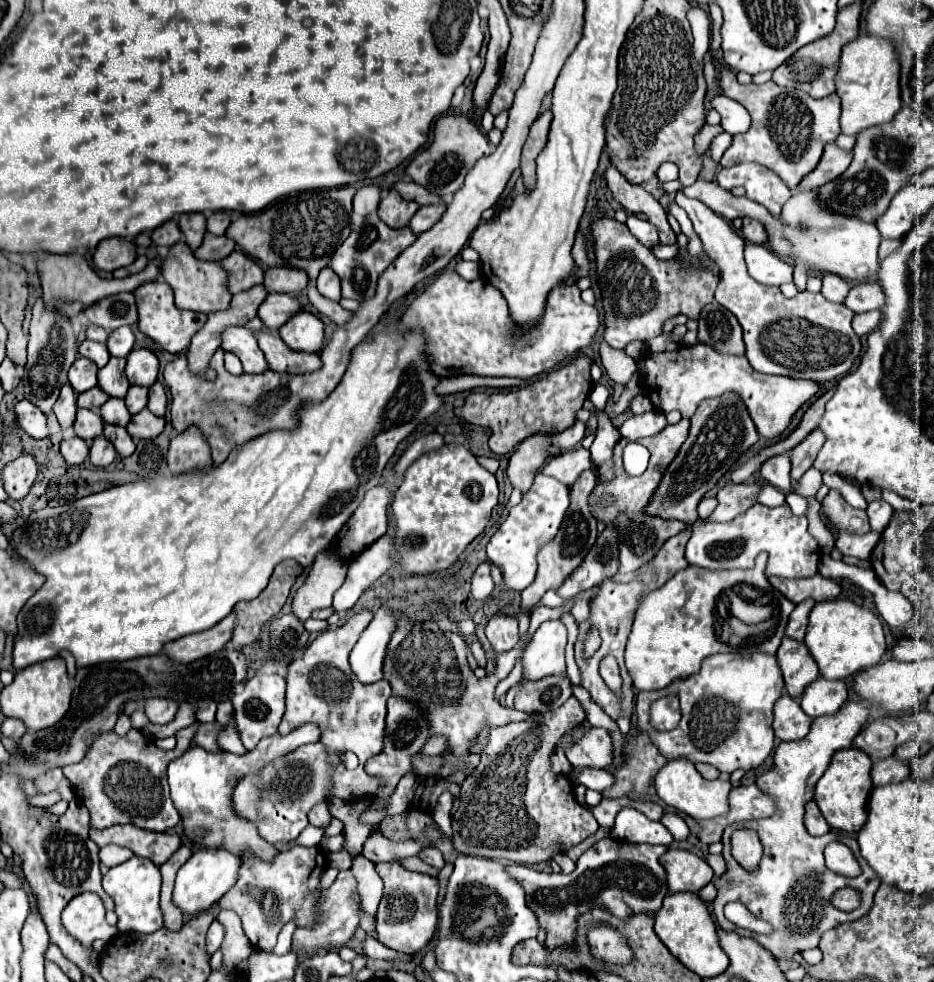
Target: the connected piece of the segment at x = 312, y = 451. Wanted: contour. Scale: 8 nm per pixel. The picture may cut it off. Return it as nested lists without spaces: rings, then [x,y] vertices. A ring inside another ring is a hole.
[[[400,312],[390,314],[388,326],[384,332],[376,334],[374,340],[364,340],[358,344],[352,352],[350,366],[342,378],[342,382],[336,386],[336,390],[320,404],[306,404],[300,412],[300,426],[292,432],[272,430],[260,438],[254,438],[246,442],[244,446],[238,446],[232,450],[232,454],[226,458],[226,462],[220,468],[212,468],[210,474],[180,474],[170,478],[156,478],[152,482],[140,480],[124,486],[114,486],[104,492],[80,498],[68,506],[58,508],[44,508],[38,512],[32,512],[26,522],[16,528],[10,534],[10,544],[14,546],[14,552],[24,558],[30,568],[46,578],[40,590],[26,602],[26,606],[18,614],[18,636],[14,638],[14,652],[12,652],[12,664],[16,670],[22,670],[30,664],[50,660],[58,656],[62,650],[72,652],[76,658],[76,666],[94,666],[102,662],[120,662],[120,660],[132,660],[140,656],[154,656],[160,654],[164,644],[192,634],[192,632],[204,632],[212,626],[216,626],[222,618],[226,618],[234,604],[242,600],[256,598],[268,584],[274,568],[288,558],[298,560],[304,568],[310,568],[314,562],[314,556],[326,548],[332,546],[336,540],[336,534],[340,528],[348,522],[348,518],[358,508],[358,502],[364,498],[364,492],[368,488],[374,488],[382,484],[382,470],[390,456],[396,452],[396,446],[414,432],[418,424],[422,424],[430,414],[434,414],[440,408],[440,396],[436,394],[436,384],[440,382],[438,376],[434,376],[426,364],[424,358],[424,338],[418,332],[398,332],[398,316]]]

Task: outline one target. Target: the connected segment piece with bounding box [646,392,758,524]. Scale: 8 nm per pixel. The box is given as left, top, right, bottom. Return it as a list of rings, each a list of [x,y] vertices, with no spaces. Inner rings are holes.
[[[732,392],[714,400],[706,400],[698,406],[692,416],[692,426],[686,442],[680,448],[680,454],[668,466],[652,502],[646,512],[662,518],[676,518],[686,524],[694,524],[698,520],[696,506],[706,492],[710,492],[718,480],[738,462],[738,458],[748,452],[758,442],[756,426],[744,406],[742,398]]]

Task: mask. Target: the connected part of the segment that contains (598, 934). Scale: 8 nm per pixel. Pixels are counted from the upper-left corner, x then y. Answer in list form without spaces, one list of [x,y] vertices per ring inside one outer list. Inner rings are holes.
[[[603,922],[590,927],[587,940],[592,955],[603,962],[622,964],[632,958],[632,952],[622,942],[622,938]]]

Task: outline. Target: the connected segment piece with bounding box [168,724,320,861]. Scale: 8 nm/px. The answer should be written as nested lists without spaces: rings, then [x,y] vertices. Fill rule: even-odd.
[[[304,724],[296,730],[292,730],[288,736],[274,734],[274,736],[262,738],[258,742],[258,746],[244,756],[236,756],[230,752],[208,754],[206,750],[200,750],[198,746],[188,748],[180,758],[176,758],[168,764],[170,796],[174,802],[174,808],[180,812],[184,832],[188,832],[190,838],[198,836],[200,840],[204,840],[202,846],[212,846],[212,848],[224,846],[226,850],[236,854],[240,860],[246,850],[252,850],[261,859],[271,861],[278,854],[275,845],[258,836],[258,828],[254,822],[240,818],[234,812],[232,792],[244,776],[254,776],[272,760],[286,756],[304,744],[312,744],[318,740],[320,740],[320,730],[312,724]],[[198,828],[204,828],[204,832],[198,834]]]

